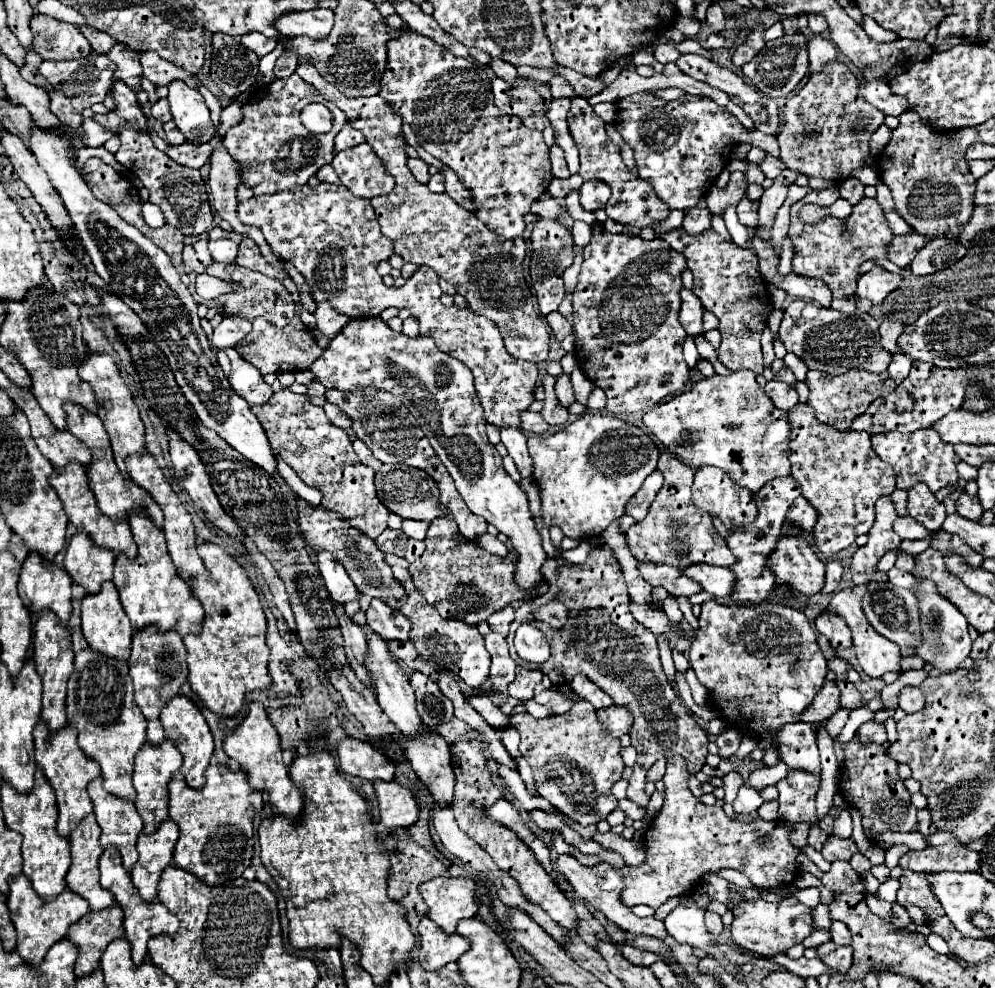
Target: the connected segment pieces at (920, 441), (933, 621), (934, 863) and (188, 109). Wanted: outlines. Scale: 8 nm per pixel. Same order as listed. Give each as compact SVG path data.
M933 429L913 431L913 433L881 433L881 435L873 435L871 445L875 447L877 455L885 463L891 463L899 489L907 489L907 487L911 489L915 483L923 481L935 493L939 487L957 483L959 475L957 475L955 465L961 459L955 455L951 445L947 445L947 443L943 443L939 439L937 431L933 431Z
M889 569L889 581L895 583L897 587L903 587L907 591L911 591L915 597L917 597L917 603L919 603L919 613L921 613L921 621L919 621L919 627L921 627L921 635L923 635L923 643L919 647L915 647L915 655L921 657L929 667L941 671L941 673L951 673L955 669L959 669L965 659L969 659L969 653L971 653L971 637L969 637L969 623L965 619L965 615L957 609L957 607L951 607L951 601L947 601L935 587L933 581L925 581L925 579L919 579L911 573L905 573L905 571L899 571L899 569Z
M945 843L939 847L927 847L923 851L907 851L899 865L911 871L943 873L943 871L979 871L979 855L965 849L961 843Z
M171 81L169 85L169 107L177 129L187 141L205 143L213 137L213 123L203 95L195 87L187 87L183 81Z

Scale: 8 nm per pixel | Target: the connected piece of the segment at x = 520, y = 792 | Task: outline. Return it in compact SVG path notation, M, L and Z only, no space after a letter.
M500 766L498 772L502 784L510 789L511 793L521 802L525 810L531 811L532 809L537 808L544 811L551 811L551 803L545 798L540 795L532 797L528 794L523 781L516 770L512 770L507 766Z

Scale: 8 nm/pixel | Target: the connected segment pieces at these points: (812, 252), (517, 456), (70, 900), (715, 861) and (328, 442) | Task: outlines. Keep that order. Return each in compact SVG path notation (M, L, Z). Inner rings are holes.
M829 187L823 191L809 191L803 201L791 207L791 225L789 225L789 239L793 241L793 271L797 275L809 277L809 279L821 279L823 283L829 285L833 291L833 297L851 297L855 293L855 281L859 275L859 267L873 257L887 259L887 249L893 239L891 229L885 223L883 211L879 203L871 197L863 197L857 205L853 205L853 213L847 219L837 219L837 217L827 217L815 225L801 223L797 219L797 209L803 203L819 203L819 205L831 205L835 199L840 198L837 187ZM881 235L883 235L883 245L881 245ZM863 249L871 249L871 257L861 255Z
M503 427L501 429L501 443L507 447L509 455L513 457L521 477L531 477L531 457L525 445L525 433L517 427Z
M19 875L17 879L11 879L9 885L9 897L7 897L7 907L11 913L11 921L15 925L15 933L17 933L17 953L21 955L21 959L33 967L39 969L45 953L49 951L51 945L55 945L57 941L65 939L67 929L79 921L83 915L87 915L89 911L89 903L85 899L79 899L79 895L75 895L73 891L65 889L57 899L45 903L39 895L35 895L35 891L31 889L31 883Z
M679 755L667 759L667 771L663 775L663 807L645 833L647 857L639 867L621 869L625 879L621 901L627 907L643 903L659 909L667 899L693 891L693 885L703 873L715 873L723 867L741 871L755 887L791 885L797 873L795 857L799 855L799 849L789 839L789 825L779 819L765 821L761 817L753 819L751 823L731 819L721 807L703 805L689 791L687 779L689 773L685 759Z
M281 389L273 393L265 405L255 405L251 411L261 421L273 451L297 471L303 483L323 493L321 507L337 511L343 519L347 519L371 539L377 539L387 529L391 511L379 503L373 483L375 471L359 461L351 447L349 435L343 429L331 425L323 407L315 407L307 395L295 395L289 389Z

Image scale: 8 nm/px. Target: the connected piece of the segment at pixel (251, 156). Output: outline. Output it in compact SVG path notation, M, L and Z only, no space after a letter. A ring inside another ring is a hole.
M291 75L285 79L275 79L273 83L261 85L255 91L255 97L249 99L243 107L241 123L233 125L225 137L223 145L229 155L241 165L241 183L251 187L255 197L269 195L273 191L289 191L307 183L311 175L317 173L323 165L331 163L335 145L333 139L337 131L347 123L343 111L339 111L331 101L325 101L311 83L303 81L299 75ZM307 103L323 103L335 111L335 127L325 135L311 135L299 121L299 113Z

